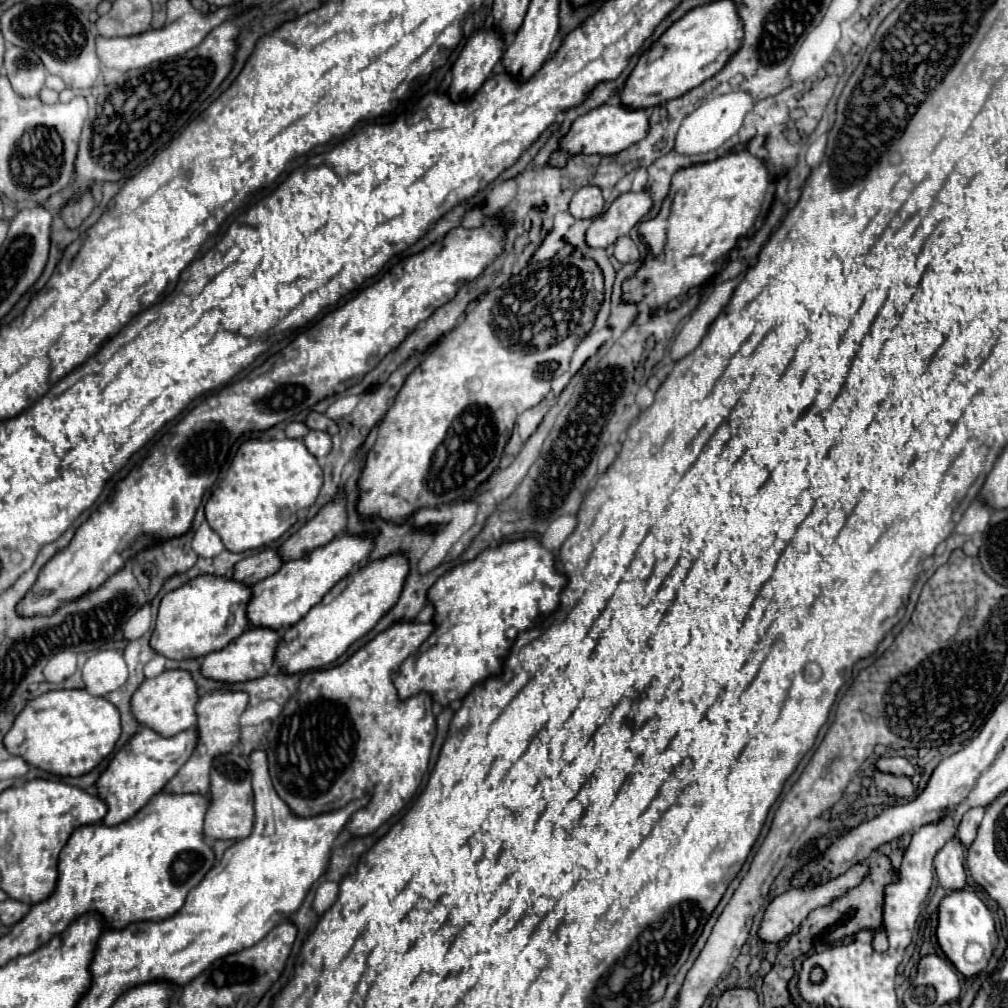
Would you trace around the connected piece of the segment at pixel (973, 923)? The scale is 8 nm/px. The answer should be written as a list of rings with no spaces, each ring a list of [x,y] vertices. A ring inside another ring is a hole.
[[[961,889],[961,891],[953,891],[949,893],[941,905],[939,905],[939,927],[937,927],[937,941],[943,949],[943,953],[949,957],[949,961],[957,967],[959,973],[963,973],[965,977],[973,977],[977,975],[979,971],[985,969],[989,957],[993,955],[993,949],[997,947],[997,929],[995,929],[995,919],[991,915],[991,911],[985,907],[985,903],[973,893],[973,891],[967,891],[967,889]],[[969,943],[979,943],[985,953],[983,953],[983,959],[979,963],[967,963],[965,959],[965,949]]]

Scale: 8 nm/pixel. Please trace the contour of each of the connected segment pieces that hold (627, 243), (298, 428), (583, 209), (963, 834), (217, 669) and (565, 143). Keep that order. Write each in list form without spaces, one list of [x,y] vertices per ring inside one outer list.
[[[631,237],[617,239],[617,243],[615,243],[615,259],[619,263],[635,263],[635,261],[641,259],[639,247],[633,243]]]
[[[289,423],[287,429],[285,429],[285,435],[291,437],[291,439],[301,439],[309,433],[309,429],[305,427],[305,423]]]
[[[583,187],[579,189],[569,205],[569,211],[575,219],[593,219],[603,213],[603,195],[599,187]]]
[[[975,807],[975,809],[971,809],[971,811],[965,813],[965,817],[963,817],[963,821],[961,821],[959,829],[957,829],[957,839],[959,839],[961,847],[967,849],[973,843],[975,833],[979,829],[979,823],[983,819],[983,811],[985,811],[983,807]]]
[[[251,627],[251,629],[243,631],[243,635],[239,639],[233,639],[227,647],[205,655],[203,667],[201,667],[203,675],[209,677],[209,679],[225,681],[225,683],[241,683],[241,681],[247,681],[247,679],[263,677],[275,661],[275,653],[277,653],[277,647],[279,647],[281,639],[283,639],[283,635],[275,629]]]
[[[613,103],[613,105],[601,105],[587,115],[581,115],[573,125],[567,137],[561,139],[561,149],[551,157],[553,165],[563,165],[567,157],[575,153],[585,153],[585,155],[617,155],[631,147],[633,143],[645,139],[649,133],[649,113],[645,109],[629,109],[623,103]]]

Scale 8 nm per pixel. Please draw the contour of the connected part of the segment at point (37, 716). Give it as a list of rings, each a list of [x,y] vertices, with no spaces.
[[[61,689],[29,701],[3,743],[11,755],[27,759],[33,767],[61,777],[81,777],[113,753],[119,737],[121,715],[111,701],[95,697],[85,689]]]

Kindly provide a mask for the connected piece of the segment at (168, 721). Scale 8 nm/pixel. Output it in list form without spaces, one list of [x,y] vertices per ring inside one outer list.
[[[175,669],[175,671],[163,671],[161,675],[153,679],[145,679],[135,691],[131,699],[131,707],[135,707],[135,719],[143,723],[145,727],[151,727],[153,731],[163,731],[163,735],[177,735],[179,731],[187,731],[191,727],[197,727],[197,683],[191,677],[189,671]]]

